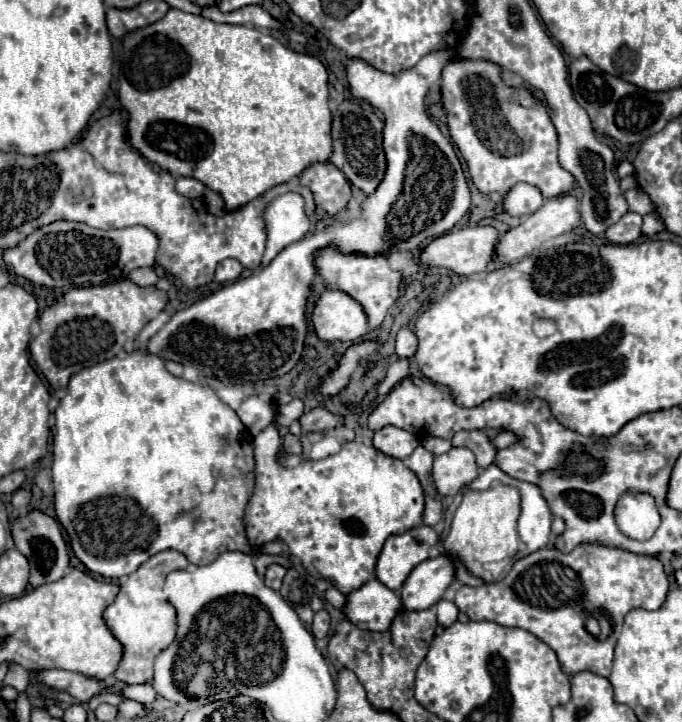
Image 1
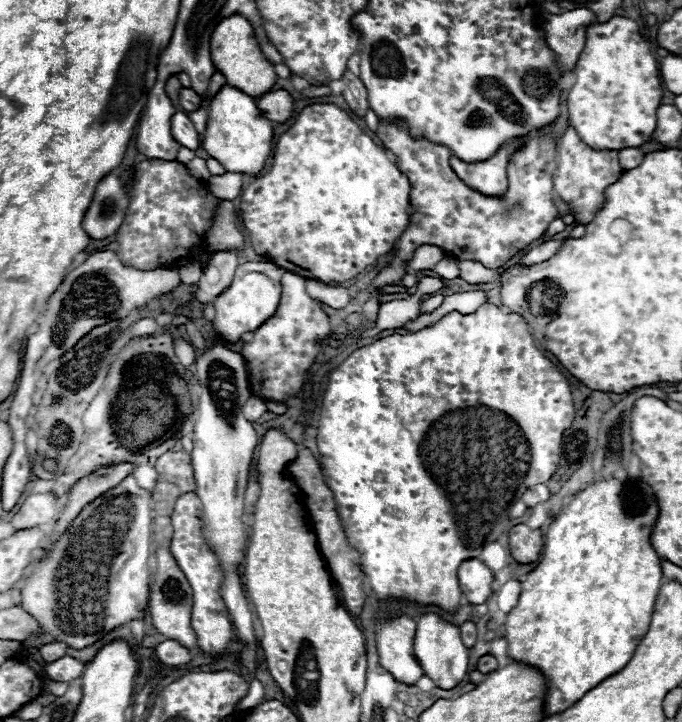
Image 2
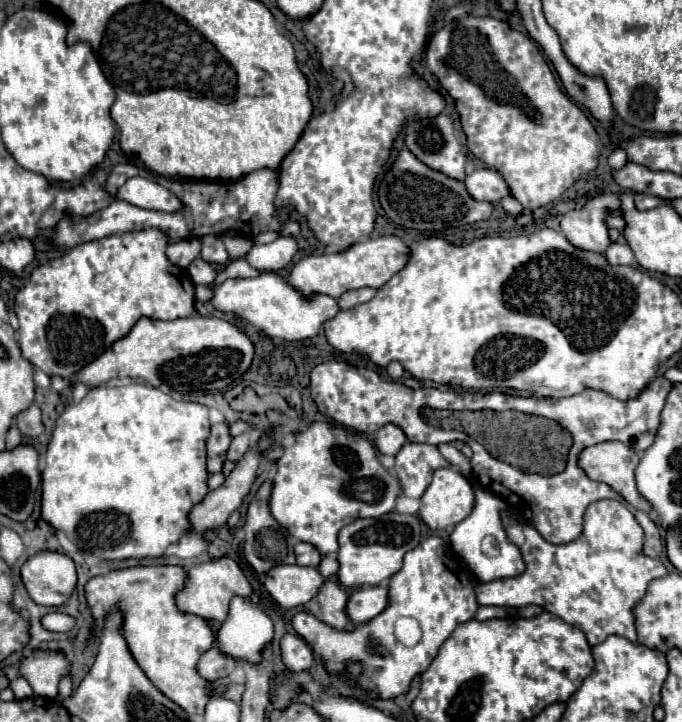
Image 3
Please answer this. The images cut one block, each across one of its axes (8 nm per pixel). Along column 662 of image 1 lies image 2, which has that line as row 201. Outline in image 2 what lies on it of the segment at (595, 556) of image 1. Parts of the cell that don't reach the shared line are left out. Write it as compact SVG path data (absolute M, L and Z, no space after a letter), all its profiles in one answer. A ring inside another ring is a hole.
M570 126L566 134L558 140L558 168L554 172L554 190L562 200L566 200L574 208L576 224L588 224L594 216L596 210L602 208L604 202L604 188L614 184L624 170L620 168L618 162L618 152L616 150L592 150L588 148L574 128Z

